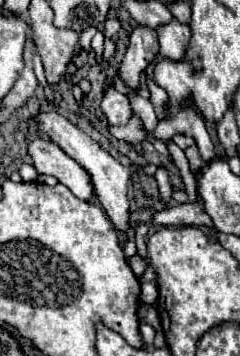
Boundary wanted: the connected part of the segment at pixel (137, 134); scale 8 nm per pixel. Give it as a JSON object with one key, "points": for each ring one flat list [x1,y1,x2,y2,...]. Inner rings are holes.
{"points":[[136,115,130,119,130,123,128,123,126,127,108,126,108,129,116,139,122,139,122,141,134,145,136,149,140,149,142,141,146,139,146,133,144,133,144,127,142,127,142,121,140,121]]}

